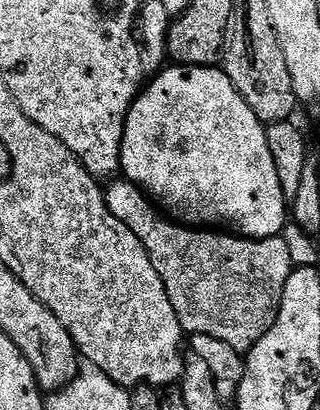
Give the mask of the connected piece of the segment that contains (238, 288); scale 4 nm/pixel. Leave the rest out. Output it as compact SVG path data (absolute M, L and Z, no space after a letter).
M126 181L106 184L105 194L109 213L113 213L117 221L129 225L129 229L137 233L141 245L145 245L145 253L149 253L153 269L161 273L165 293L169 293L169 301L173 301L177 321L181 321L188 336L217 337L217 341L225 341L225 345L233 345L233 349L246 353L253 349L253 345L257 345L257 341L261 341L261 337L265 337L265 333L269 333L269 329L273 329L277 313L281 309L285 281L289 281L293 270L289 245L285 245L283 238L245 239L234 233L196 229L172 221L134 183Z

